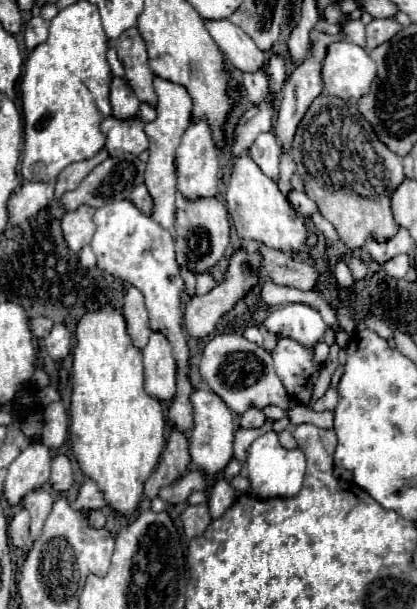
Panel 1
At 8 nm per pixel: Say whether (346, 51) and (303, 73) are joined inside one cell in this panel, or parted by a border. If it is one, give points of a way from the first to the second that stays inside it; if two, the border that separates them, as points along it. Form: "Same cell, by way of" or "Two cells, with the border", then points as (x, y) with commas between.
Two cells, with the border (322, 92), (323, 80), (321, 77), (321, 69), (322, 62), (325, 58), (326, 50), (329, 48), (330, 44), (333, 44), (338, 40), (345, 39)

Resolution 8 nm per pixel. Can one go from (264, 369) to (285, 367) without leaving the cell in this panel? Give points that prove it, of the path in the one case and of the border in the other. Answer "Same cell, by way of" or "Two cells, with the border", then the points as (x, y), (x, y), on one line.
Two cells, with the border (271, 354), (276, 374), (282, 381), (282, 384), (284, 384), (286, 392), (293, 399), (299, 401), (302, 406), (312, 406)

